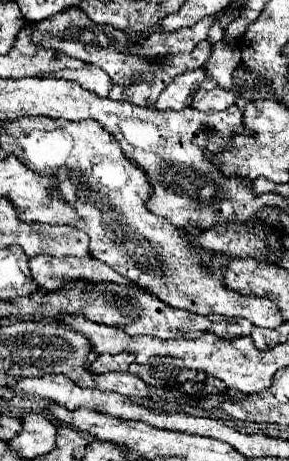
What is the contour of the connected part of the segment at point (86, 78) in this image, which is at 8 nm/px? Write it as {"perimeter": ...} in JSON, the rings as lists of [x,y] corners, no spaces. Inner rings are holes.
{"perimeter":[[[85,65],[83,69],[75,69],[75,71],[73,69],[63,69],[63,71],[57,71],[53,75],[73,79],[79,85],[83,85],[85,89],[89,89],[89,91],[101,95],[101,97],[107,97],[109,91],[111,91],[109,75],[103,69],[97,69],[97,65]]]}

